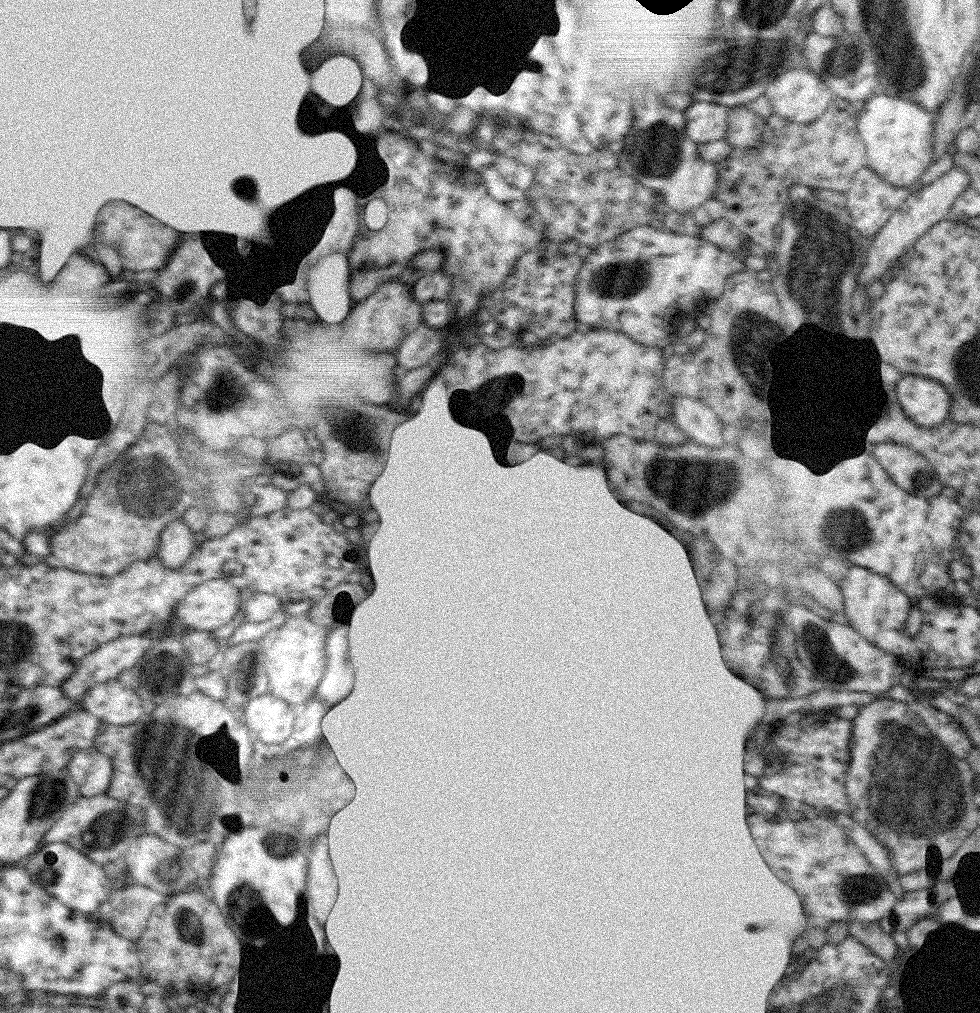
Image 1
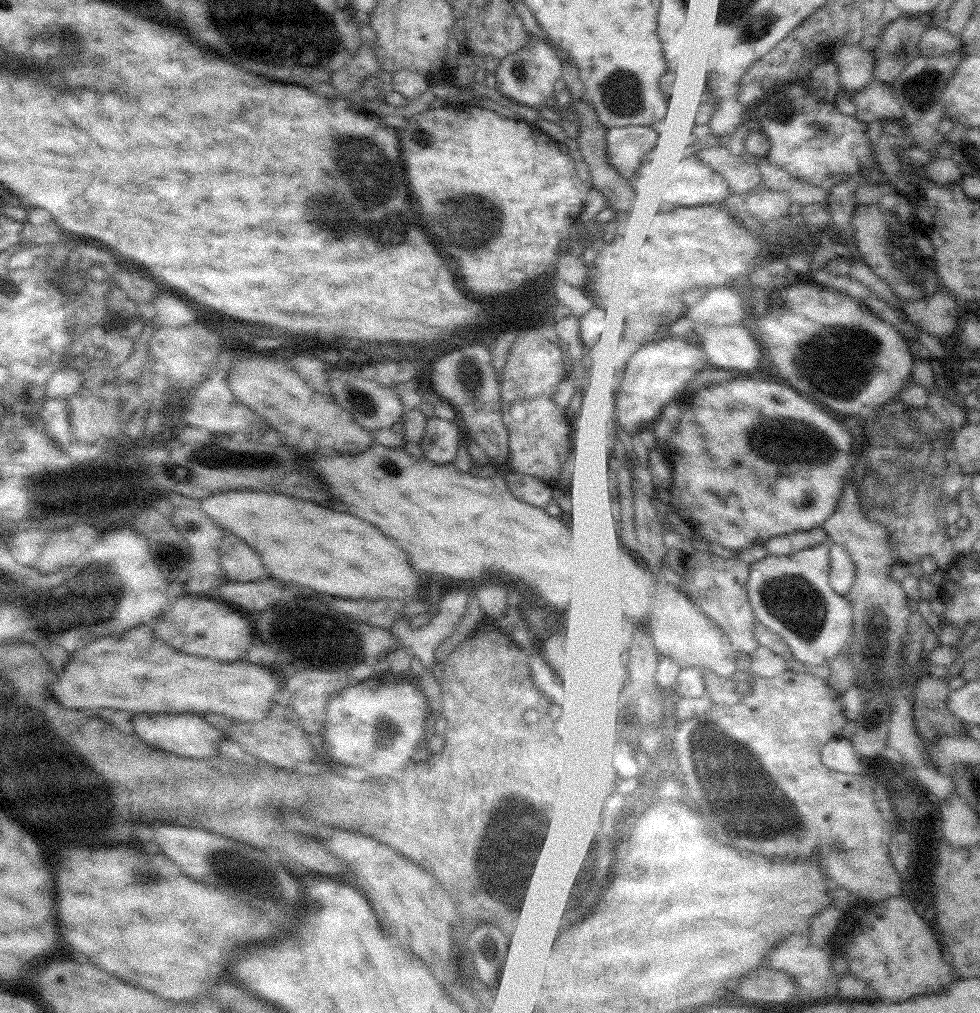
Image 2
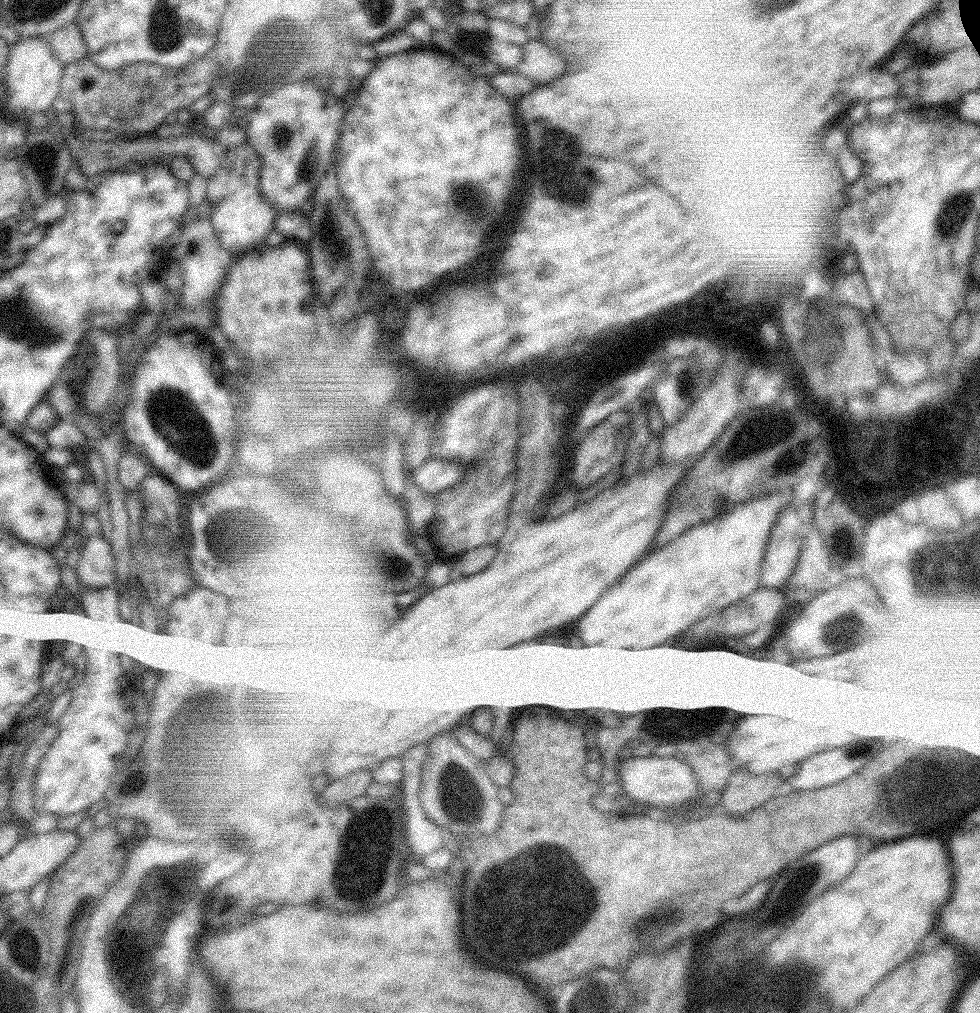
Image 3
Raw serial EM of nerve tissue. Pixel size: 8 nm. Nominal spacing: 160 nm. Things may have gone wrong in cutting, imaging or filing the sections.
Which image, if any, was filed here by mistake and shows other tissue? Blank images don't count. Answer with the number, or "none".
1

